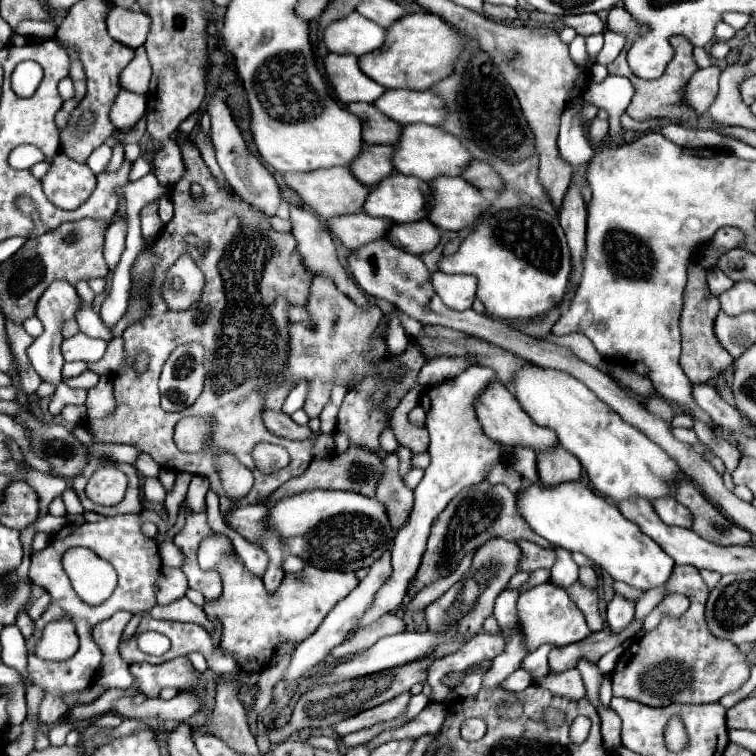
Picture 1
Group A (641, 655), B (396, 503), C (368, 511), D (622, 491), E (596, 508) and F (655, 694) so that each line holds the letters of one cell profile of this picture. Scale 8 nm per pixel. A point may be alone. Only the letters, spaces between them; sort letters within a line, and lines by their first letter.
A F
B
C
D
E

